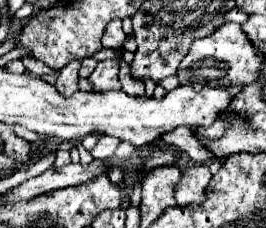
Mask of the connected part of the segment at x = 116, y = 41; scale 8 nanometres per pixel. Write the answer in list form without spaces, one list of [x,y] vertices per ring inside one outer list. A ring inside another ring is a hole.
[[[112,20],[112,24],[106,26],[106,34],[102,38],[102,46],[104,48],[116,48],[116,50],[120,50],[122,44],[124,44],[124,40],[126,40],[126,34],[122,30],[122,22],[120,20]]]

